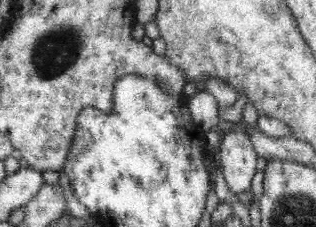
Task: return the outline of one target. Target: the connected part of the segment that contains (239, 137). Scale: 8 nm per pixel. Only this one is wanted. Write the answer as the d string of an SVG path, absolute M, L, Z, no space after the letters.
M239 129L224 131L217 150L229 189L235 194L249 191L258 159L252 141Z

